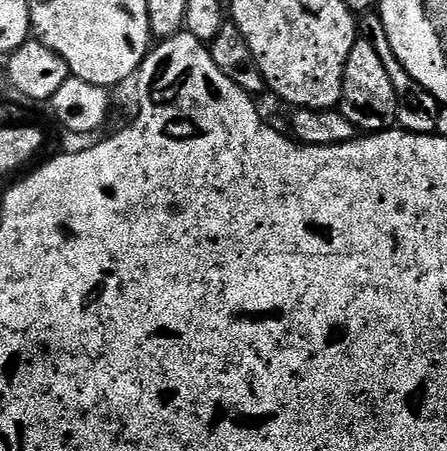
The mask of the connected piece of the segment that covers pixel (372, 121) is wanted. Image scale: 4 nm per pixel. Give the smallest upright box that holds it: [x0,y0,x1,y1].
[338,37,398,133]

